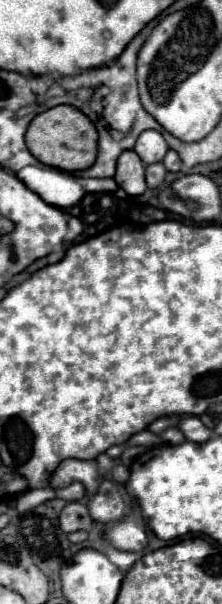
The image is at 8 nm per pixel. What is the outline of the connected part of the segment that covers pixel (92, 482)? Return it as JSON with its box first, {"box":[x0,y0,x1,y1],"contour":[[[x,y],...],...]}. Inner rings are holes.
{"box":[49,459,101,493],"contour":[[[65,459],[57,465],[57,469],[49,477],[49,485],[53,489],[63,489],[71,485],[71,479],[85,485],[87,493],[93,493],[97,489],[101,475],[97,473],[97,459]]]}

